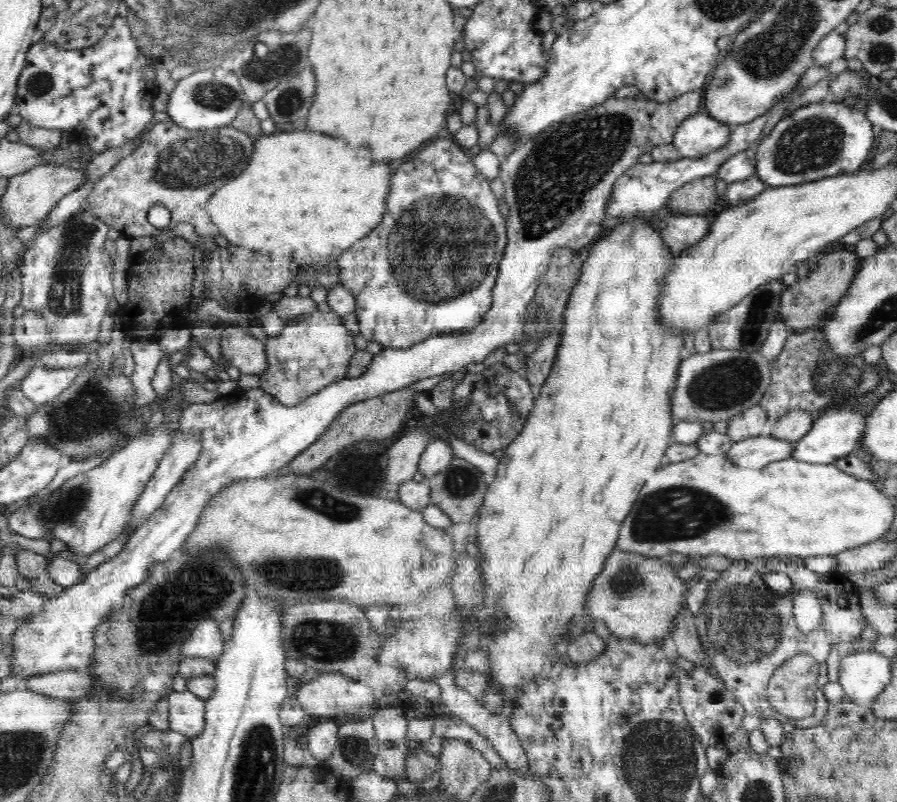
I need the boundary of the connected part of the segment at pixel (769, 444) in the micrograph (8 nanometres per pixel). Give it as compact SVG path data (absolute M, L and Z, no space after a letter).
M758 435L735 443L726 452L726 457L740 467L761 469L764 465L791 458L793 444L774 436Z

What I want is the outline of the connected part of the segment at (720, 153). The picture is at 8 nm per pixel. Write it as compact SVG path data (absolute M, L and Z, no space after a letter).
M772 110L760 118L752 120L744 125L730 126L732 135L729 142L723 148L717 149L709 156L703 158L685 158L671 163L653 162L649 164L636 163L634 167L626 171L619 179L616 179L614 192L612 192L608 216L634 220L634 218L653 217L667 211L667 201L672 192L688 181L716 173L721 164L730 156L748 149L759 140L762 130L768 121Z

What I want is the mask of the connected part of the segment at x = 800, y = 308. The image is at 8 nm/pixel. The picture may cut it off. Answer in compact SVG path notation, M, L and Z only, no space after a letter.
M838 248L824 256L818 262L816 270L808 277L800 277L782 293L780 300L780 318L790 332L806 331L819 327L826 311L834 302L839 302L856 276L860 258L851 248Z

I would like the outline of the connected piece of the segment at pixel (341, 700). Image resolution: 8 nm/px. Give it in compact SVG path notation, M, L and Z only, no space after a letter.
M322 673L312 678L308 683L300 684L296 691L296 700L309 715L334 716L334 714L348 714L348 712L362 712L370 710L376 703L374 690L342 673Z

